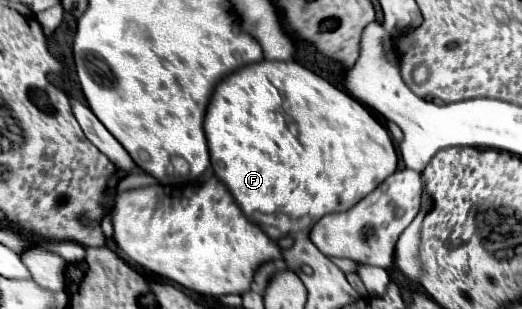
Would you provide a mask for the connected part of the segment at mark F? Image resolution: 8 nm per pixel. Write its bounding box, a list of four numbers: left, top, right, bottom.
[203,60,397,220]

